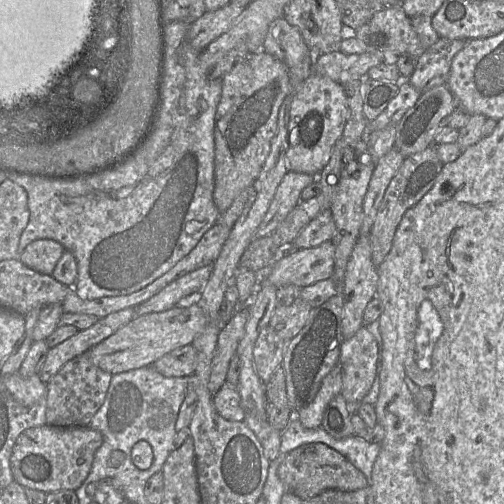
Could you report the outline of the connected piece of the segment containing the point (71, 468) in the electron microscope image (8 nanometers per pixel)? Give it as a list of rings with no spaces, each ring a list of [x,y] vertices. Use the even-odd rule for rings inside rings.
[[[38,426],[25,430],[16,440],[10,465],[14,481],[24,487],[46,494],[76,491],[87,479],[103,435],[90,427]]]

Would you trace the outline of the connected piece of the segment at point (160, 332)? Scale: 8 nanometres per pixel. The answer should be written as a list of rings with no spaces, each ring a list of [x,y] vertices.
[[[199,304],[190,307],[176,305],[163,312],[147,313],[136,317],[84,355],[95,366],[111,375],[148,367],[169,352],[191,345],[205,324],[205,313]]]

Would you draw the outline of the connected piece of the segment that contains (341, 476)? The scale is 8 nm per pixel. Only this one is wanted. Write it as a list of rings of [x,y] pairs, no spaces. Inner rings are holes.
[[[323,443],[306,444],[282,456],[278,476],[287,490],[302,499],[313,498],[330,489],[356,491],[370,485],[367,477],[347,458]]]

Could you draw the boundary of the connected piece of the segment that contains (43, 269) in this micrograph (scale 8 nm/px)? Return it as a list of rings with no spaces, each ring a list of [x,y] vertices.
[[[38,239],[29,243],[18,260],[41,274],[51,275],[65,248],[51,239]]]

